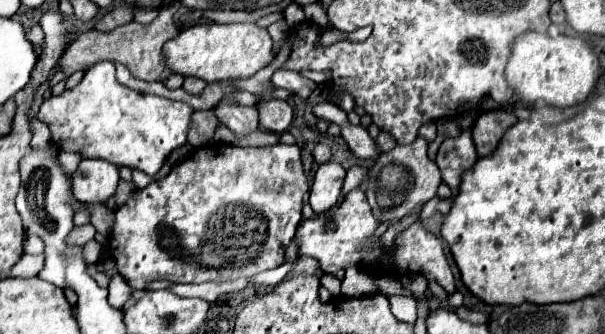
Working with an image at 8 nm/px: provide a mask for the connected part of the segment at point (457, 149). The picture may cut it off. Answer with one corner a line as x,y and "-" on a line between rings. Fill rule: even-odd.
464,130
456,138
446,138
436,156
442,182
448,184
452,190
458,190
462,182
462,174
468,168
472,168
476,160
478,160
478,154
476,154
470,130

